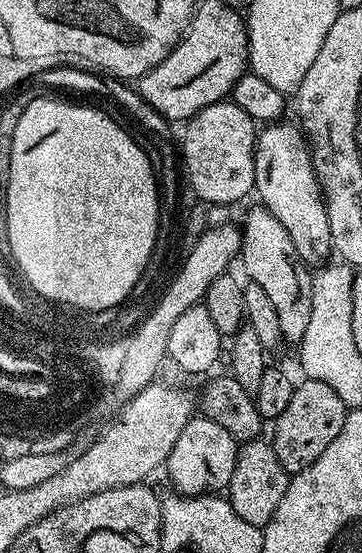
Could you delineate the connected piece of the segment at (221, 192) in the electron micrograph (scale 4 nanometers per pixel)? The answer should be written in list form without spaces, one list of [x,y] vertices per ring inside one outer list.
[[[224,99],[213,103],[209,107],[205,107],[195,117],[192,117],[190,121],[186,122],[185,128],[187,129],[183,133],[183,165],[187,168],[187,181],[191,184],[191,189],[200,197],[203,201],[208,201],[211,205],[231,205],[234,201],[239,201],[248,192],[249,194],[255,188],[255,139],[257,136],[257,122],[246,113],[241,107],[237,107],[234,101],[230,99]]]

